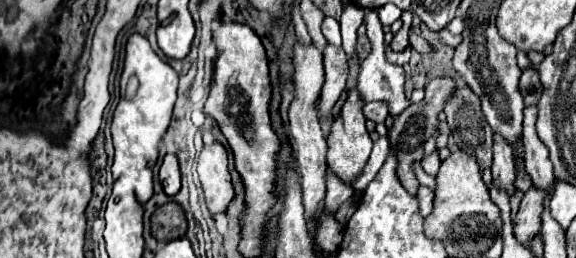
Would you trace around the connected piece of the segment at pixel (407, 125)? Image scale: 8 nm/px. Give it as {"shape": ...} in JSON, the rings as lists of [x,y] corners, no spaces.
{"shape":[[[442,77],[442,79],[432,79],[430,85],[426,87],[426,97],[424,101],[416,103],[416,105],[410,105],[402,115],[398,115],[398,119],[394,119],[394,125],[390,127],[390,133],[388,133],[388,139],[390,139],[390,149],[392,153],[396,155],[396,175],[402,183],[402,187],[408,191],[408,193],[416,193],[420,183],[412,171],[412,165],[416,161],[422,161],[424,157],[424,143],[432,137],[432,133],[436,131],[436,125],[438,125],[438,113],[444,109],[444,103],[448,101],[448,95],[452,95],[454,91],[454,85],[456,81],[454,79],[448,79],[448,77]]]}

